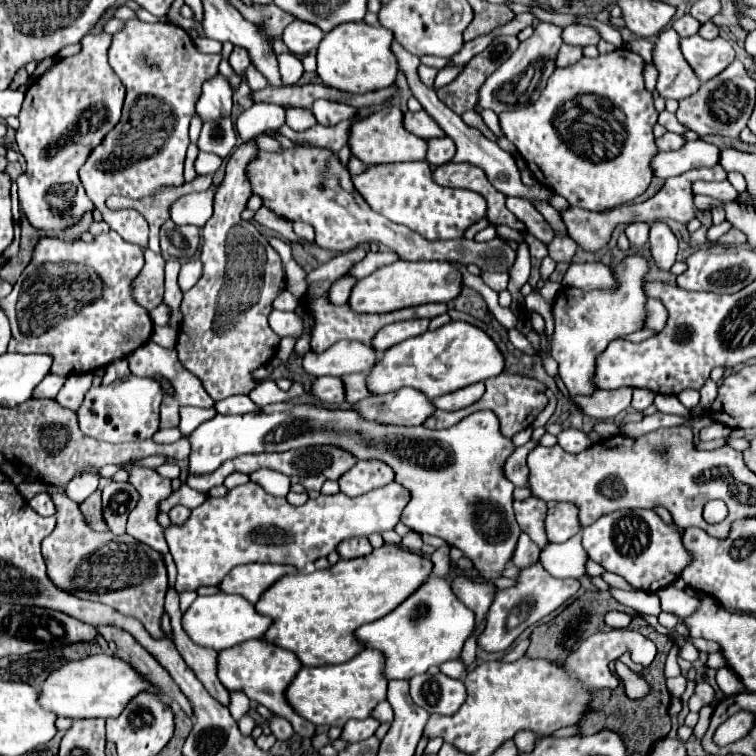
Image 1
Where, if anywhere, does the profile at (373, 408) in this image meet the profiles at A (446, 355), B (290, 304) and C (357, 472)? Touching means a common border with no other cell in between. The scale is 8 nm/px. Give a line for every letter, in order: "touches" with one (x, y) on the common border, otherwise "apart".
A: touches (403, 387)
B: apart
C: apart

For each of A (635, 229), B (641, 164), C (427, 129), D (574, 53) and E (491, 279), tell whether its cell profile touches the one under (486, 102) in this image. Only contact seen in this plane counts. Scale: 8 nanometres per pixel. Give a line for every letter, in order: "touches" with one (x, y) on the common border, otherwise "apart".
A: apart
B: touches (535, 101)
C: apart
D: touches (555, 55)
E: apart

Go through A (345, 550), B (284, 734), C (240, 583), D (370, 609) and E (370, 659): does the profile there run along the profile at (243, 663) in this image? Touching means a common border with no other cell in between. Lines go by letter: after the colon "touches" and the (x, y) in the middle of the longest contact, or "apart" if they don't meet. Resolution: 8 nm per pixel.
A: apart
B: touches (288, 721)
C: apart
D: touches (284, 649)
E: touches (292, 708)

